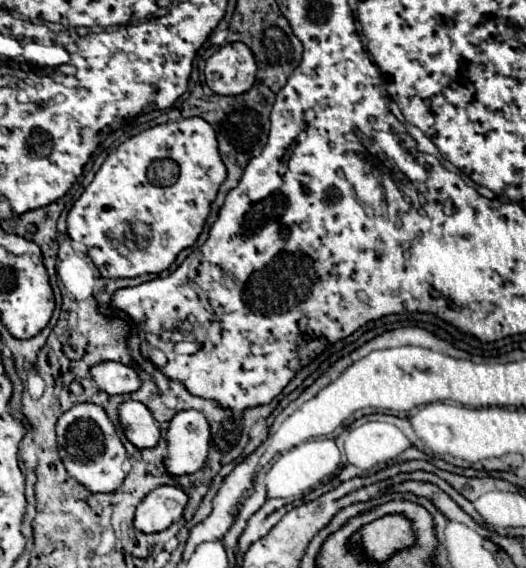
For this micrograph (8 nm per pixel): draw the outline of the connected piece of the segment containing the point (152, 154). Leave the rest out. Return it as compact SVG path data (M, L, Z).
M183 118L153 126L131 136L105 158L93 182L71 208L67 234L71 240L87 246L87 256L105 278L135 278L149 272L161 274L175 262L183 248L195 244L209 216L211 200L215 200L225 176L227 170L221 162L211 124L201 118Z

